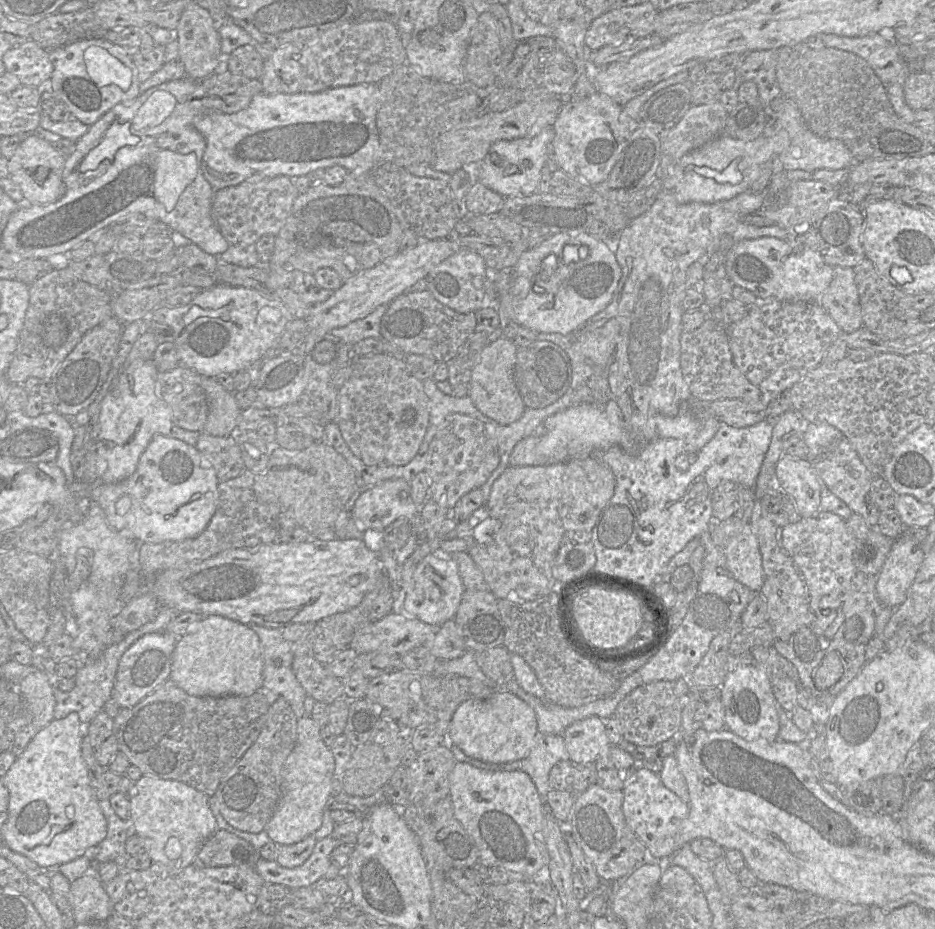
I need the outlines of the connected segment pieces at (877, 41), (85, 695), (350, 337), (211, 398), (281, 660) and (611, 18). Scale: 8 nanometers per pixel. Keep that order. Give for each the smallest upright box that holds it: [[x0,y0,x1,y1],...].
[[818,28,914,124],[50,607,179,725],[329,305,387,345],[203,377,241,436],[248,624,306,719],[584,3,658,51]]

